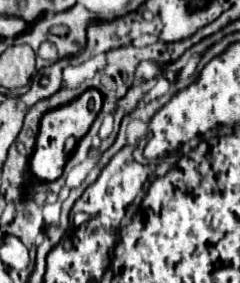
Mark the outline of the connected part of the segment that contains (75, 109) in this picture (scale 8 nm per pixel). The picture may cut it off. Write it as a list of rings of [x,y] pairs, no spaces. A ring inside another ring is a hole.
[[[88,89],[86,93],[82,93],[78,99],[74,99],[68,105],[62,105],[58,109],[54,109],[52,113],[46,113],[42,123],[40,123],[40,133],[38,133],[38,141],[34,147],[34,153],[28,159],[28,175],[34,177],[36,181],[54,181],[62,175],[60,165],[64,165],[64,143],[68,137],[74,137],[76,141],[80,141],[90,125],[94,123],[96,115],[100,113],[102,107],[102,97],[96,89]],[[54,169],[54,171],[52,171]]]

